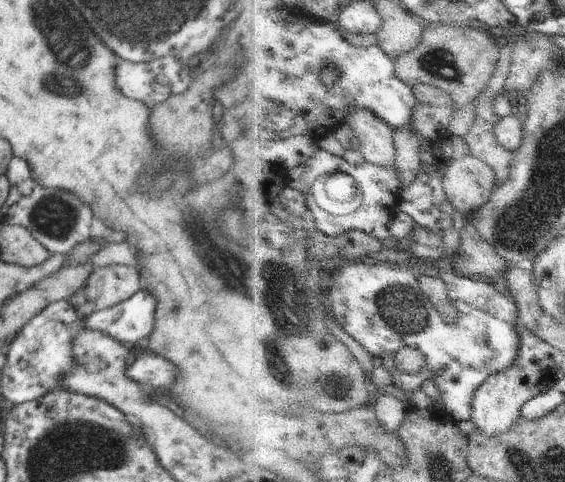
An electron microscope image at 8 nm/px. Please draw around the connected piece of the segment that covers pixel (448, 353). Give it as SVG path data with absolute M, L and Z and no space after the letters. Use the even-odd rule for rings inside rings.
M352 261L349 265L339 267L328 274L330 286L327 298L332 315L339 324L345 327L353 337L356 337L374 357L383 357L384 366L392 372L392 380L396 383L392 391L398 392L402 396L409 396L411 392L422 388L430 378L435 377L442 399L445 400L445 404L440 407L439 412L453 417L456 422L469 421L473 418L475 398L480 387L490 376L508 370L516 364L521 348L521 334L518 330L521 308L510 293L499 292L499 284L495 282L488 282L483 278L467 277L464 274L454 274L451 269L443 266L441 266L440 274L448 283L450 298L461 310L461 319L456 325L446 324L440 319L432 300L426 298L422 293L423 286L420 277L424 275L424 272L420 271L420 268L412 266L394 269L390 265L384 266L381 263L370 265ZM406 347L414 347L426 353L428 364L421 371L407 373L392 365L391 359L394 354Z

